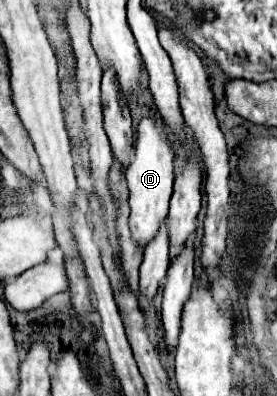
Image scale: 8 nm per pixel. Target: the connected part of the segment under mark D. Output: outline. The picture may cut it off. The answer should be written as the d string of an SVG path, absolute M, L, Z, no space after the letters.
M157 113L141 119L137 127L137 145L135 145L135 157L131 165L127 167L127 185L129 185L129 229L133 239L141 243L141 249L145 249L145 243L157 235L163 219L169 211L169 199L173 193L173 143L163 127L163 121Z

